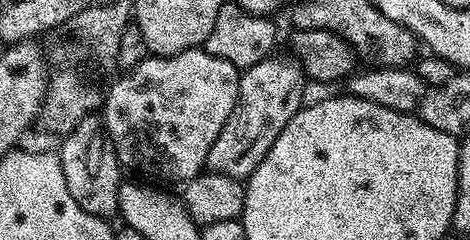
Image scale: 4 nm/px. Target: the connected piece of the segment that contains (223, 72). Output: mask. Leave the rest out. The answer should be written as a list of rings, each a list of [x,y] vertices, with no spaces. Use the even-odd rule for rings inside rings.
[[[197,49],[177,55],[151,56],[119,77],[121,79],[114,80],[112,88],[103,96],[102,118],[121,168],[141,171],[144,174],[141,176],[152,181],[177,185],[183,185],[201,174],[208,162],[210,145],[218,141],[218,133],[222,133],[222,125],[226,125],[226,117],[230,117],[236,104],[240,88],[238,68],[230,65],[230,61],[222,61],[222,57],[214,57],[209,51]]]

